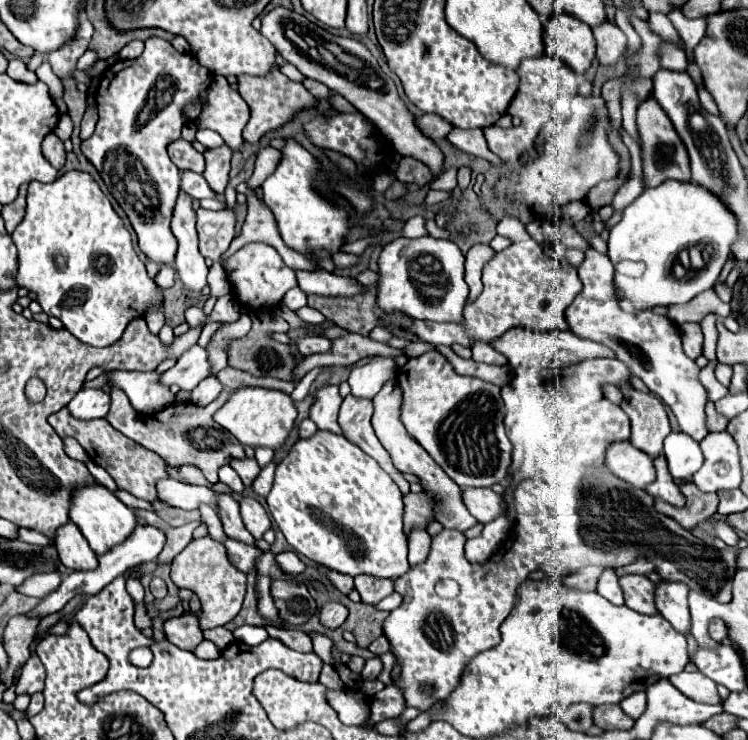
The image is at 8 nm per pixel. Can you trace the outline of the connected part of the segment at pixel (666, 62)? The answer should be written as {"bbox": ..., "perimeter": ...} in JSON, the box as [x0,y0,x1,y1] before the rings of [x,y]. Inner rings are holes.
{"bbox":[661,44,687,70],"perimeter":[[[665,44],[661,48],[661,66],[667,68],[667,70],[685,70],[687,68],[685,52],[681,48]]]}

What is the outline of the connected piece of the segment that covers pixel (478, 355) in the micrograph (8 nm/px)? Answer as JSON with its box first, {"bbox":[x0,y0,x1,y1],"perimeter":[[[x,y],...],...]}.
{"bbox":[471,340,507,366],"perimeter":[[[473,340],[471,350],[473,350],[473,360],[477,362],[487,362],[487,364],[497,364],[497,366],[507,364],[507,358],[503,358],[499,352],[495,352],[489,344],[481,340]]]}

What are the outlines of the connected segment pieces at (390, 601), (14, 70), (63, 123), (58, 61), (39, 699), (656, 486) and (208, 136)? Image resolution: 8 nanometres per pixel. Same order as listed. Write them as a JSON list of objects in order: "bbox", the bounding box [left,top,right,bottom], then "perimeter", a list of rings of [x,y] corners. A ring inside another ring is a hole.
[{"bbox":[375,592,403,611],"perimeter":[[[394,592],[387,598],[384,598],[381,602],[375,605],[377,610],[381,611],[392,611],[398,608],[403,603],[403,597],[398,593]]]},{"bbox":[7,58,39,84],"perimeter":[[[13,58],[13,62],[9,62],[7,74],[9,74],[11,78],[17,78],[19,82],[25,82],[25,84],[35,84],[35,82],[39,82],[37,76],[35,76],[35,72],[29,70],[27,64],[25,64],[23,60],[19,60],[19,58]]]},{"bbox":[55,118,73,140],"perimeter":[[[59,118],[57,126],[55,126],[55,134],[61,138],[61,140],[67,140],[71,136],[71,130],[73,130],[73,122],[69,118]]]},{"bbox":[47,12,93,80],"perimeter":[[[81,12],[79,16],[79,32],[75,36],[73,42],[61,46],[57,52],[51,52],[47,56],[47,62],[51,64],[53,72],[61,78],[61,80],[67,80],[73,76],[75,68],[77,68],[77,60],[79,56],[87,50],[89,46],[89,40],[91,40],[91,34],[93,34],[93,26],[91,22],[87,20],[87,16]]]},{"bbox":[25,692,44,719],"perimeter":[[[42,692],[35,693],[31,696],[30,706],[26,710],[25,718],[29,719],[31,716],[38,714],[44,706],[44,696]]]},{"bbox":[647,456,685,506],"perimeter":[[[665,456],[655,458],[655,468],[657,468],[657,480],[647,486],[647,492],[653,498],[661,498],[673,506],[683,506],[685,504],[683,494],[679,492],[679,486],[675,484],[675,478],[671,476],[671,472],[667,472]]]},{"bbox":[197,130,225,148],"perimeter":[[[197,130],[197,140],[199,140],[205,148],[219,148],[219,146],[225,144],[223,138],[221,138],[217,132],[213,132],[213,130]]]}]

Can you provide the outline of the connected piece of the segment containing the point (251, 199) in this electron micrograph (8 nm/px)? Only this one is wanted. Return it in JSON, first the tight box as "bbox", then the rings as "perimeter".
{"bbox":[220,184,285,265],"perimeter":[[[239,184],[237,186],[239,192],[243,192],[247,196],[247,206],[249,206],[249,212],[247,212],[247,220],[241,228],[241,234],[231,242],[227,252],[223,254],[220,258],[220,263],[223,265],[223,262],[229,257],[229,254],[233,254],[235,250],[239,250],[241,246],[245,246],[247,242],[267,242],[271,244],[273,248],[281,248],[285,246],[281,236],[279,236],[279,228],[275,224],[275,216],[273,212],[265,206],[265,202],[257,196],[257,192],[247,184]]]}

